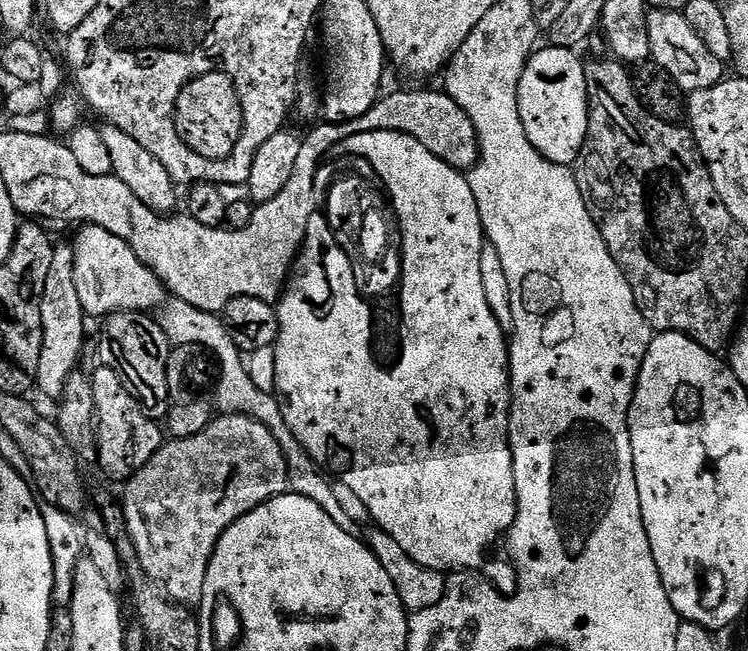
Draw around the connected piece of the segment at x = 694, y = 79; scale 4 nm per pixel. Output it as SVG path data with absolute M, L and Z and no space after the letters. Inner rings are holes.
M649 11L648 29L650 30L651 59L659 68L666 70L666 74L670 74L685 93L691 94L698 90L713 88L725 79L725 61L714 58L714 54L706 50L706 42L698 38L694 26L686 22L683 12Z

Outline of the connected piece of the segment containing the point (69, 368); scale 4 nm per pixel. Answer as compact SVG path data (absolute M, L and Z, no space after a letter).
M56 244L54 262L50 275L46 277L46 290L42 290L42 348L38 358L38 374L35 387L41 388L48 396L63 397L68 379L80 360L84 348L84 323L86 317L82 302L78 302L78 290L74 287L74 254L69 245Z

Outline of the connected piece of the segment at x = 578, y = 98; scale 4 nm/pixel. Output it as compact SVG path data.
M541 47L532 53L518 86L518 114L522 114L522 126L526 126L526 138L543 156L555 164L575 165L584 139L588 133L588 87L584 73L585 61L576 57L570 48Z

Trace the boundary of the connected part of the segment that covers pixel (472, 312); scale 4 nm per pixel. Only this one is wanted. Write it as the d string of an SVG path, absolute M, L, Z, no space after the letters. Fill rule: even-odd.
M363 132L362 134L354 134L344 140L342 148L347 155L360 156L364 161L360 164L352 164L352 176L348 176L348 164L339 164L338 162L329 163L323 169L322 176L332 176L332 172L344 172L344 184L348 184L348 180L352 180L352 184L379 184L380 182L380 256L368 256L368 260L364 260L364 256L360 256L360 252L352 252L352 256L344 256L344 252L340 252L339 246L336 245L336 240L332 240L332 232L326 232L328 224L322 224L322 211L313 211L308 233L304 239L304 247L301 248L299 256L296 257L288 283L285 284L284 291L281 292L279 301L275 305L276 317L280 323L280 333L276 336L274 345L276 365L273 366L272 372L276 375L274 392L280 402L282 418L286 422L288 429L294 434L294 438L307 450L311 460L321 469L327 470L329 468L337 476L335 479L339 483L350 486L350 490L354 490L354 494L358 494L358 499L362 501L362 506L366 506L371 523L375 527L381 528L386 534L390 534L390 538L394 538L394 542L398 542L398 546L402 546L402 550L406 550L406 554L410 554L410 558L414 558L414 562L418 562L418 566L445 574L464 570L460 568L480 568L484 564L484 555L487 554L488 547L499 536L501 539L507 534L516 520L516 483L514 482L512 447L508 444L508 414L512 411L512 377L508 366L510 344L506 339L506 334L504 338L504 328L500 325L500 320L496 317L496 312L492 309L491 302L488 301L488 288L484 285L484 246L486 250L486 237L482 226L482 218L478 214L478 202L474 198L474 190L470 186L468 176L461 169L451 168L449 164L442 162L442 158L430 154L430 150L426 150L426 146L422 146L414 138L403 136L401 132ZM372 324L400 324L400 337L397 340L390 341L389 344L375 344L372 341Z

